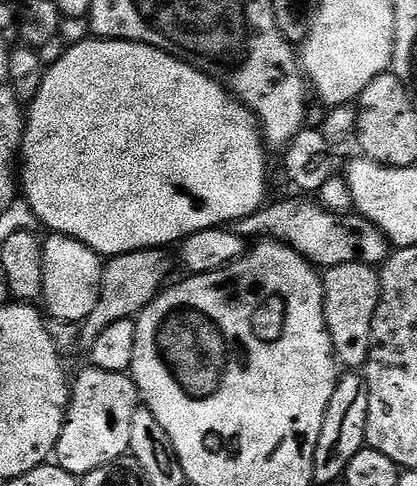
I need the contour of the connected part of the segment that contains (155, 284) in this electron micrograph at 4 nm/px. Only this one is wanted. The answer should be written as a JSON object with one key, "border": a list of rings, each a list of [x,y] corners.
{"border":[[[143,248],[137,252],[127,252],[113,256],[105,263],[102,274],[102,286],[98,306],[82,321],[80,329],[81,345],[91,346],[94,338],[110,326],[110,322],[122,322],[139,316],[140,311],[169,283],[168,275],[172,272],[172,260],[167,251],[158,248]]]}

